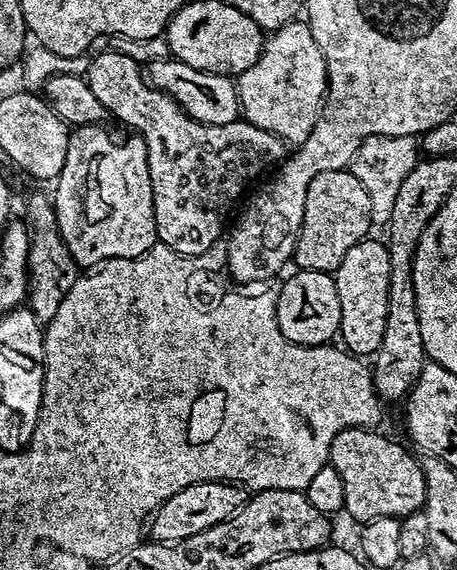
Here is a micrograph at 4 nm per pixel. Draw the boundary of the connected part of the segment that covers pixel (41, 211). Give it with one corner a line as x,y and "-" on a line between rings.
37,195
30,201
29,219
32,243
29,248
27,306
33,310
42,325
47,325
55,317
63,297
67,297
71,285
77,279
79,268
71,257
67,245
61,239
61,234
57,232
57,218
53,212
53,204
46,196
44,199
43,196

